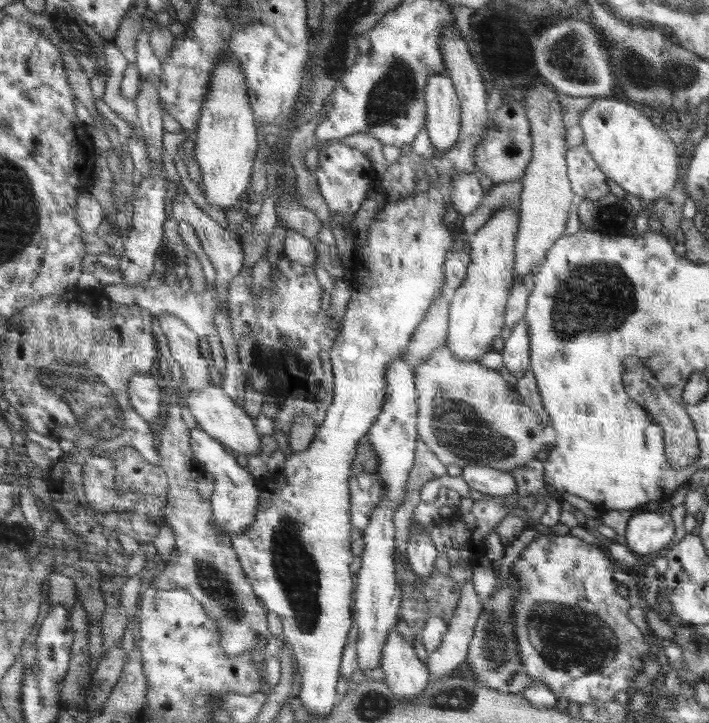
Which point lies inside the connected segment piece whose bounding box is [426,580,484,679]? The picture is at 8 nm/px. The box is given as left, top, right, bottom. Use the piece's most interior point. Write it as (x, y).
(452, 652)

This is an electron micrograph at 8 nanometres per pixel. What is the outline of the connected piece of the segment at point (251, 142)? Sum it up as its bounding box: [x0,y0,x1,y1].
[193,57,258,212]

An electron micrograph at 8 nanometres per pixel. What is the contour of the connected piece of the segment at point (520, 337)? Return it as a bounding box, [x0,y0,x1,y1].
[502,319,530,380]

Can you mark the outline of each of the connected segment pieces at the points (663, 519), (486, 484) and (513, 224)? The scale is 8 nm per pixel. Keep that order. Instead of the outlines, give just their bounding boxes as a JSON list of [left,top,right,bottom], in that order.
[[622,510,674,556],[460,466,518,495],[445,205,519,362]]

